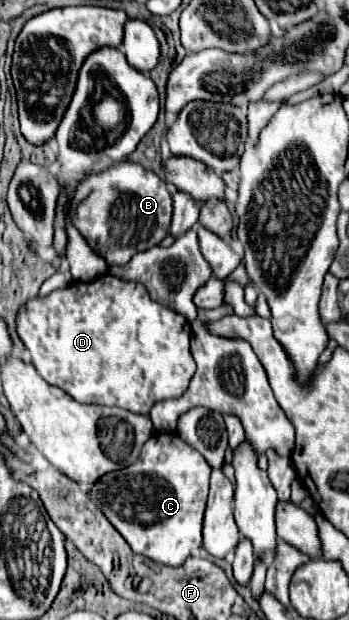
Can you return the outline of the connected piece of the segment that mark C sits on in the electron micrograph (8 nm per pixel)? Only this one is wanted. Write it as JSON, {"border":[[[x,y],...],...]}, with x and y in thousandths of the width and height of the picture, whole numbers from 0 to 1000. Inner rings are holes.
{"border":[[[441,698],[407,721],[401,737],[372,753],[304,763],[258,785],[258,805],[327,847],[327,853],[367,873],[384,892],[430,898],[447,908],[510,915],[556,885],[579,879],[579,834],[596,802],[602,750],[562,724],[516,708],[510,698]]]}

